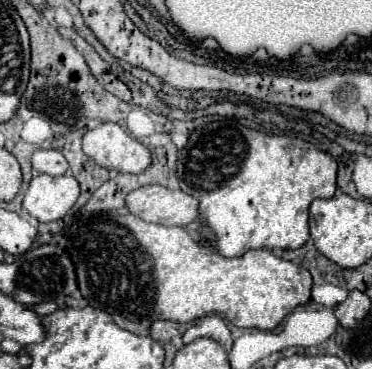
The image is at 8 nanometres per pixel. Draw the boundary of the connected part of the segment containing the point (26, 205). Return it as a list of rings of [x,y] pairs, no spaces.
[[[37,175],[31,179],[23,199],[23,209],[39,223],[61,219],[77,201],[79,183],[73,175]]]

